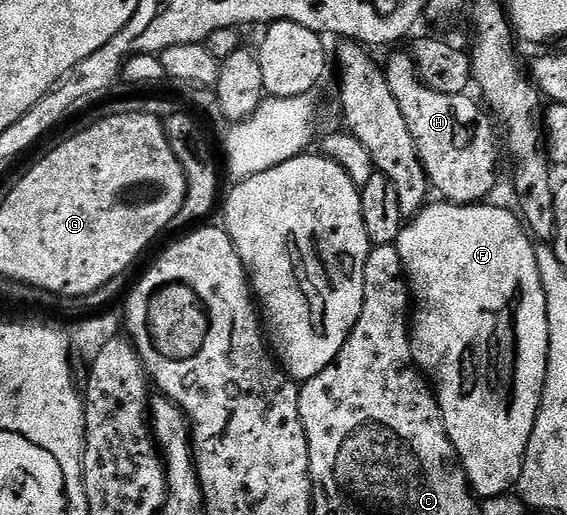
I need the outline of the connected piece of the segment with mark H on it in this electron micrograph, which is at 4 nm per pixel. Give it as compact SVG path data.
M410 52L393 54L387 65L385 64L385 72L389 91L393 91L393 99L397 99L397 107L401 107L405 123L409 123L409 135L413 135L413 143L417 143L423 170L426 171L427 180L431 182L434 192L439 192L443 196L440 198L457 205L473 205L490 198L487 196L494 191L495 180L499 177L501 141L500 138L499 141L495 138L495 129L491 126L492 118L485 112L484 106L478 100L470 101L470 96L433 91L428 85L424 85Z

